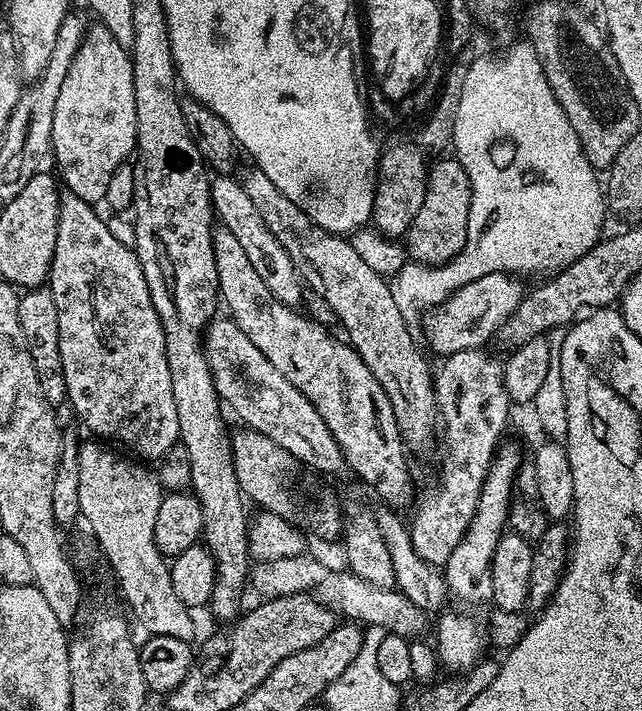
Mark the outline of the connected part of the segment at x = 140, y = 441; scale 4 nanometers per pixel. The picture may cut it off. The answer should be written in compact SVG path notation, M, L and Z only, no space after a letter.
M61 191L58 238L46 287L54 294L54 306L58 306L58 330L66 334L60 342L62 370L66 374L68 391L66 400L69 405L72 403L77 418L93 432L93 437L104 442L117 440L129 448L129 453L148 462L159 461L171 453L168 451L172 447L177 447L180 439L162 322L154 310L150 286L146 286L146 274L142 274L135 251L129 245L127 248L104 225L103 218L96 211L93 205L78 198L78 194Z

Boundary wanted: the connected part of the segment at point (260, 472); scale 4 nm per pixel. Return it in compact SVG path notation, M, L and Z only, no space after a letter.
M241 427L239 431L231 433L230 441L234 470L240 483L240 491L245 497L251 503L253 500L254 503L261 504L259 507L263 511L272 512L275 516L282 516L288 520L295 519L296 512L304 507L308 514L308 524L318 539L339 541L346 527L346 516L342 511L342 504L332 496L324 496L318 501L317 494L308 488L301 491L296 488L287 488L284 485L284 476L298 476L304 471L300 460L252 428Z

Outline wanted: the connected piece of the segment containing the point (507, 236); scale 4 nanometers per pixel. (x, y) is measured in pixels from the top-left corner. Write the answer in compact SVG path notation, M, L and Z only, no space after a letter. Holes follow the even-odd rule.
M516 44L501 60L493 58L488 64L475 60L470 70L466 70L450 148L462 170L466 170L472 187L466 246L451 262L458 274L466 274L478 262L480 270L486 270L486 274L552 274L558 266L574 263L601 239L600 227L606 213L601 177L600 180L596 177L599 176L597 169L586 158L578 134L574 134L574 126L570 126L570 118L566 118L554 90L550 90L550 82L546 82L546 74L531 44ZM528 236L540 236L536 260L528 260L528 248L524 245Z

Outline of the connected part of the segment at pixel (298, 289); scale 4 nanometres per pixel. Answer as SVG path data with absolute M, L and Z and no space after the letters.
M220 174L213 179L213 213L218 217L219 223L226 230L230 230L234 238L238 238L246 258L250 258L254 270L258 270L258 278L266 282L270 294L274 294L274 298L278 298L278 302L283 304L299 305L302 300L302 281L294 262L290 262L290 254L286 254L286 250L282 250L282 242L278 242L278 238L274 238L270 230L266 230L266 222L262 222L262 214L258 214L258 206L250 202L243 183L239 179L232 179L236 178L228 174Z

